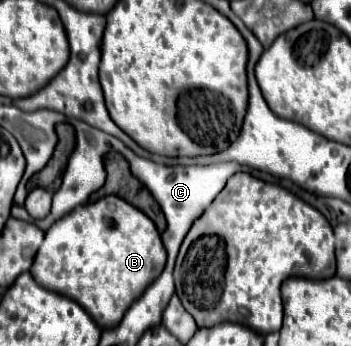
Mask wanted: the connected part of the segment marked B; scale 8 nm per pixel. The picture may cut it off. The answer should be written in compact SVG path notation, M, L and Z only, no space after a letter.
M105 195L95 203L75 207L47 229L31 275L45 289L77 301L101 329L109 329L161 275L165 259L167 251L153 221L121 197Z

